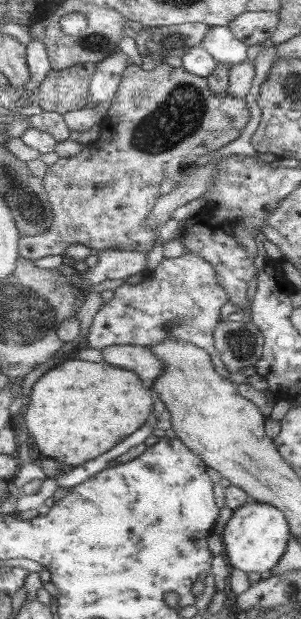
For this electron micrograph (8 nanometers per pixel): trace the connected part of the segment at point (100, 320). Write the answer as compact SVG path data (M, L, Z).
M186 248L185 254L178 258L164 258L152 279L138 284L129 282L122 285L115 284L113 287L114 298L101 306L90 327L90 333L87 336L89 348L92 347L101 351L113 347L113 345L140 345L151 348L151 345L159 345L159 343L165 343L169 339L191 341L191 343L208 350L213 363L215 363L217 373L228 377L230 370L223 362L222 353L217 349L216 331L223 321L221 313L223 313L223 307L229 302L229 293L219 281L217 269L209 260Z

